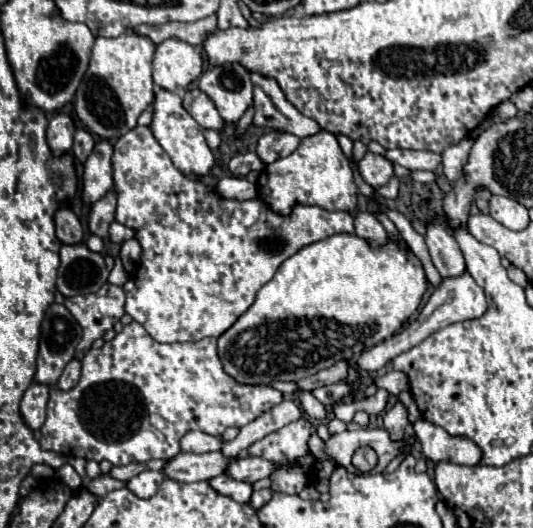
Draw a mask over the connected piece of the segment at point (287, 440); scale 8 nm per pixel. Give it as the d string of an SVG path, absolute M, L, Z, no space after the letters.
M300 418L296 422L290 422L286 424L284 428L276 430L274 434L268 434L266 438L254 442L252 446L248 446L246 454L250 456L260 456L264 460L270 460L274 462L278 468L274 470L274 474L270 474L270 490L272 492L284 492L284 494L300 494L300 490L310 484L314 478L314 464L316 464L316 458L310 454L308 450L308 438L316 432L316 426L306 420L306 418Z

